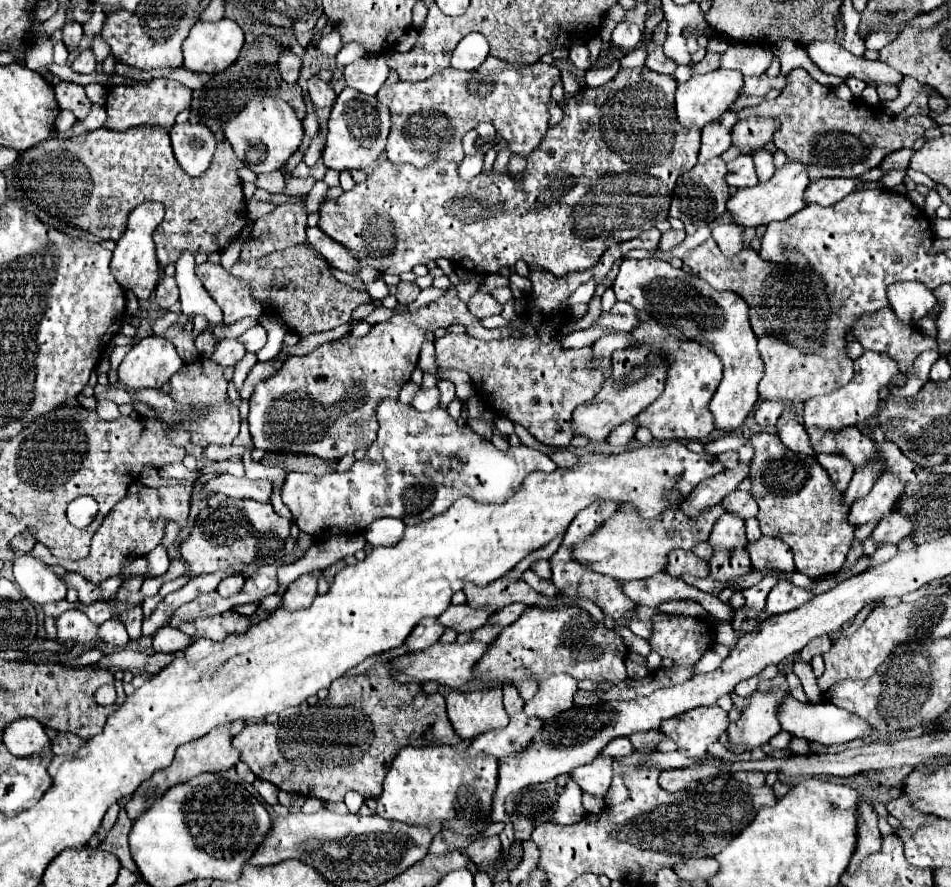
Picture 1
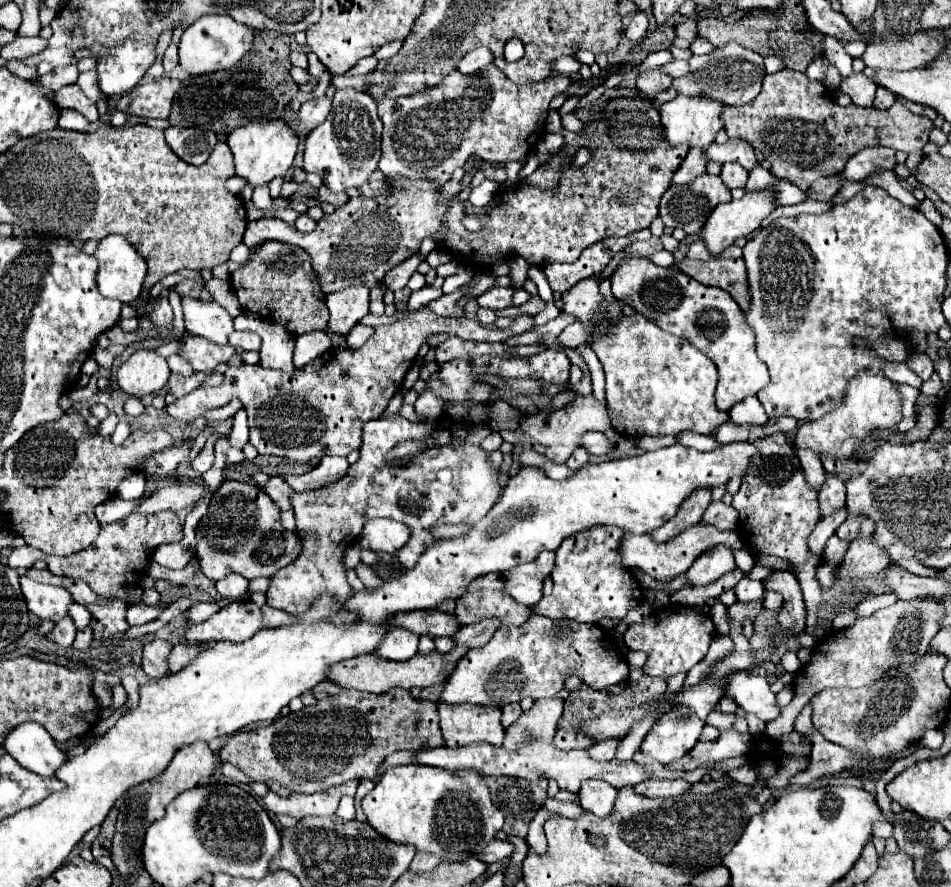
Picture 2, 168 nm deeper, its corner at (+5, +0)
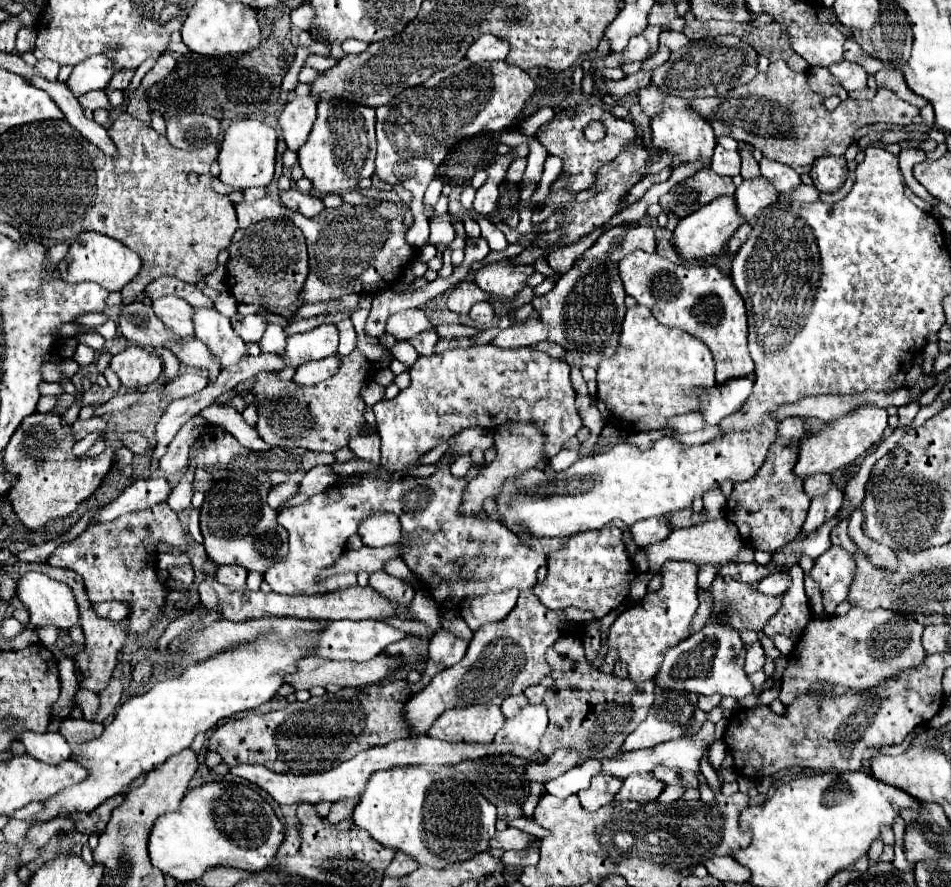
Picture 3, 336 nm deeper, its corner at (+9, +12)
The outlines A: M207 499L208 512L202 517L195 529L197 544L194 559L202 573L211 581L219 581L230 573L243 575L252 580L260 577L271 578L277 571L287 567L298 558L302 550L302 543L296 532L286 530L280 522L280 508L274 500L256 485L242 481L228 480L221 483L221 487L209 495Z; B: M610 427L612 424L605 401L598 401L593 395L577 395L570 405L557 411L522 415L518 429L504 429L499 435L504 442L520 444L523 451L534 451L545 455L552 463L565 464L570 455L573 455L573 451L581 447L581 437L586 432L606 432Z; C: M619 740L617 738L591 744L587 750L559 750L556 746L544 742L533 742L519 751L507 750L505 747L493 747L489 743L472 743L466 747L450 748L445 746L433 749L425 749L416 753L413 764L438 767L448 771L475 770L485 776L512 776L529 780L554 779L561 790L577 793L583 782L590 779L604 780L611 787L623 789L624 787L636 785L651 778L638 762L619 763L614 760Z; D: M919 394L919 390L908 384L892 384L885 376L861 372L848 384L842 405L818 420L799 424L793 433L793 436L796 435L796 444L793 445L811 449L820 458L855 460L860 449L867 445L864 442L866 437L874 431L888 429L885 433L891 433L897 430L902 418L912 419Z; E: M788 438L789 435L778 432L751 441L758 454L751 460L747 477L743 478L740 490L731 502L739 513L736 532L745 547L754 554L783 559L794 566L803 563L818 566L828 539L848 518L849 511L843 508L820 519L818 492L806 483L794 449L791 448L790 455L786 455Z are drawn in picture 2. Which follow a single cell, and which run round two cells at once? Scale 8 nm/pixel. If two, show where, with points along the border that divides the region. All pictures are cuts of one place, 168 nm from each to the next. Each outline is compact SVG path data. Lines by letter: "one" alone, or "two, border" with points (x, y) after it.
A: one
B: one
C: two, border (587, 750), (587, 754), (596, 761), (613, 760)
D: two, border (893, 384), (900, 398), (900, 413), (903, 417)
E: two, border (821, 519), (806, 539), (807, 547), (814, 554), (820, 555)

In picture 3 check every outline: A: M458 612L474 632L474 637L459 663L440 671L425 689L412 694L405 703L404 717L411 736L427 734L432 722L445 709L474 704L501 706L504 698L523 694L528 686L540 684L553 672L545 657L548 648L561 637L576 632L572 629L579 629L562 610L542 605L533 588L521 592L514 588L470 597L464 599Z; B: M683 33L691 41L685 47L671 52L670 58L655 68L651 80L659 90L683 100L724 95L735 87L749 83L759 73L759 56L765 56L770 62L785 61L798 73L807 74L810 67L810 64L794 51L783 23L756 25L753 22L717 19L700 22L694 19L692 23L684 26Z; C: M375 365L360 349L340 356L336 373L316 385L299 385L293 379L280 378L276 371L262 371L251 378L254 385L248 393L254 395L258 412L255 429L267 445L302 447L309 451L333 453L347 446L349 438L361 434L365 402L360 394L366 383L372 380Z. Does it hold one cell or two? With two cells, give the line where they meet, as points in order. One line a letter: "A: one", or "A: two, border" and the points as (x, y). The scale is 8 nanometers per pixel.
A: two, border (519, 592), (510, 612), (500, 620), (482, 624), (474, 632)
B: two, border (691, 40), (708, 35), (733, 34), (751, 44), (759, 55)
C: one

